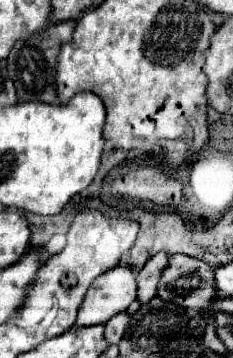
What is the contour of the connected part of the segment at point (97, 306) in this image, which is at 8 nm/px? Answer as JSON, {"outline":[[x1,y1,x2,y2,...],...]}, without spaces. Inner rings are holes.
{"outline":[[119,264,111,272,95,278,95,284,87,290,83,308,75,326,105,324,113,314,129,308,137,300,137,270,129,264]]}

